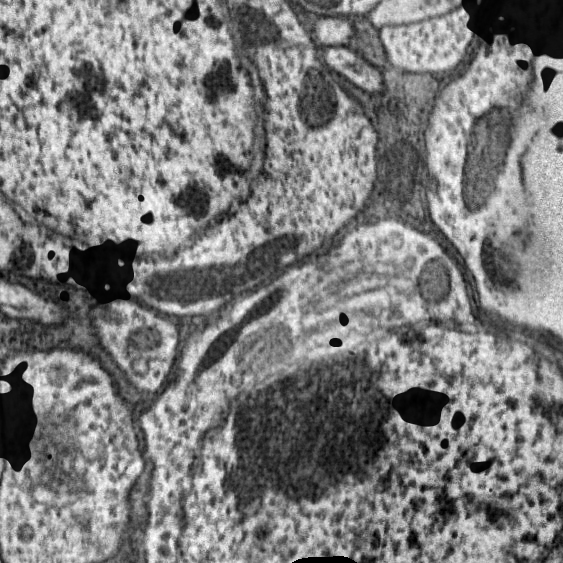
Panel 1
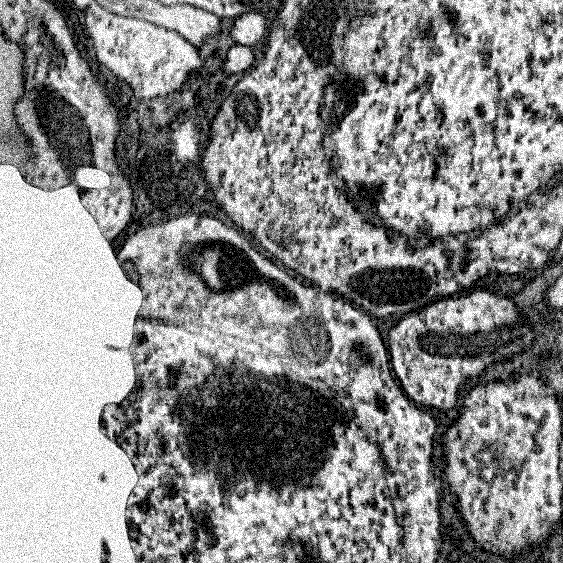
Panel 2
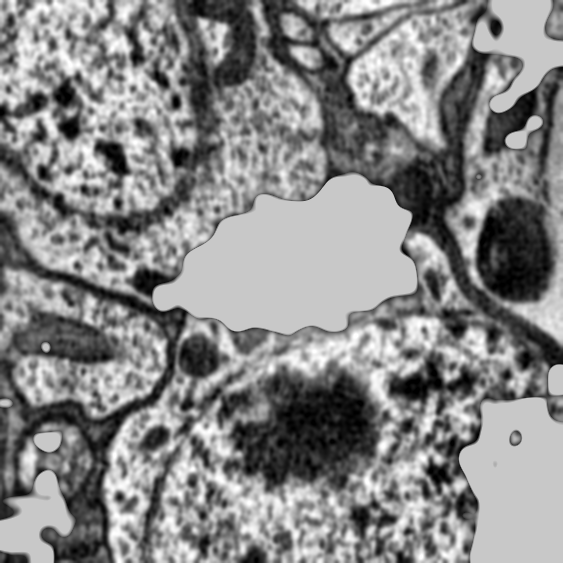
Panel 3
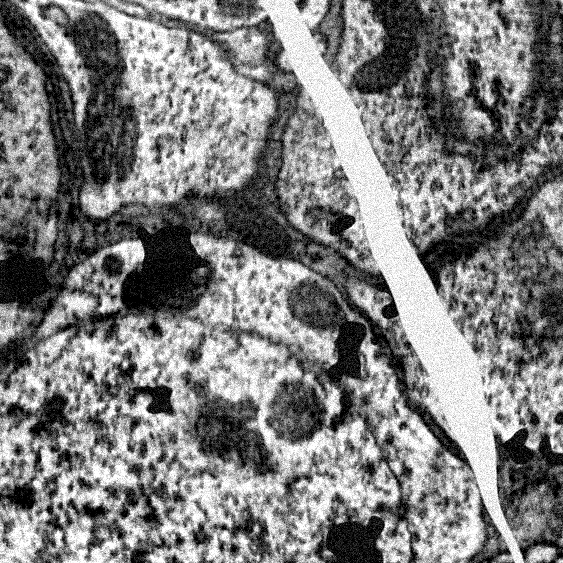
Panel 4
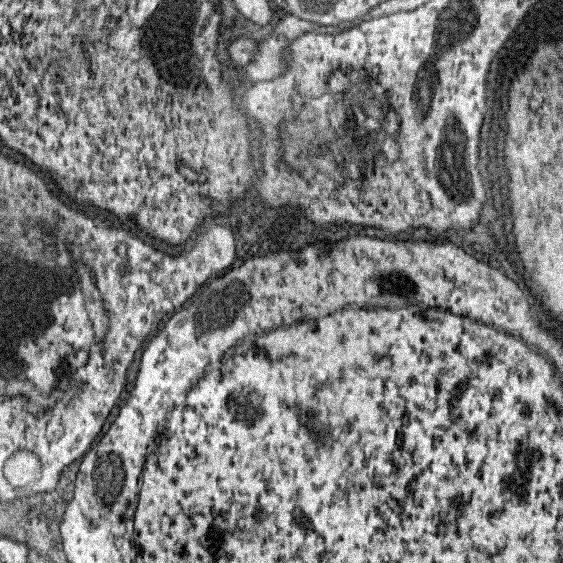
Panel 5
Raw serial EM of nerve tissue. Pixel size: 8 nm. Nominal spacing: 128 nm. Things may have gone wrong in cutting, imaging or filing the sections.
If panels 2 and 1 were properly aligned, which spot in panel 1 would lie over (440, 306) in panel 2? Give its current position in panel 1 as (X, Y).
(122, 306)

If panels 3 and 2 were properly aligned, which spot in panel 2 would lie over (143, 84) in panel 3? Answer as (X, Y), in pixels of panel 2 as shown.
(419, 84)

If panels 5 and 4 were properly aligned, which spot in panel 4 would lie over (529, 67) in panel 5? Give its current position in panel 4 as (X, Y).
(11, 76)

